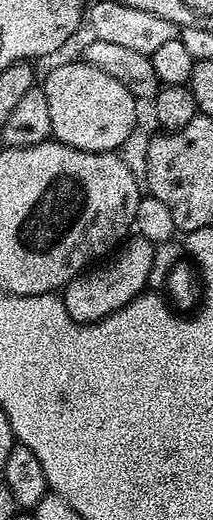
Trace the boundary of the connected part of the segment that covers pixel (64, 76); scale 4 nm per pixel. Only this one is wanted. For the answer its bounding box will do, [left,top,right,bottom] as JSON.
[44,61,138,151]

